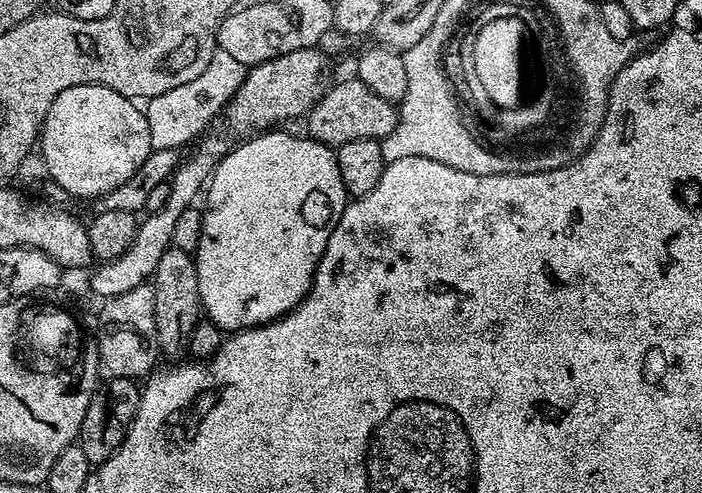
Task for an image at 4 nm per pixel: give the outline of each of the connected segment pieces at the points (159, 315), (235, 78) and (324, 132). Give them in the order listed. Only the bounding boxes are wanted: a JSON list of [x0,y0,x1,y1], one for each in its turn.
[[150,247,202,357],[145,50,247,149],[306,78,398,146]]

